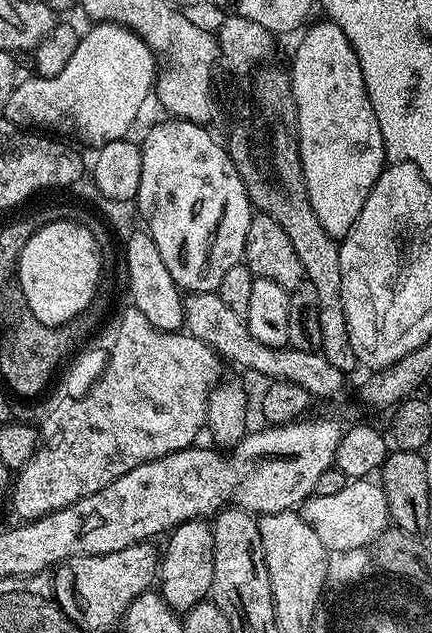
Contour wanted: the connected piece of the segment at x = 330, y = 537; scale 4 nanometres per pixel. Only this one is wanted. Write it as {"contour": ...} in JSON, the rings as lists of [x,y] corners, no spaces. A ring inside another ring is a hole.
{"contour":[[[371,478],[352,479],[345,486],[345,490],[340,490],[338,494],[309,497],[301,505],[301,515],[331,554],[346,554],[366,549],[388,529],[391,519],[383,485]]]}

